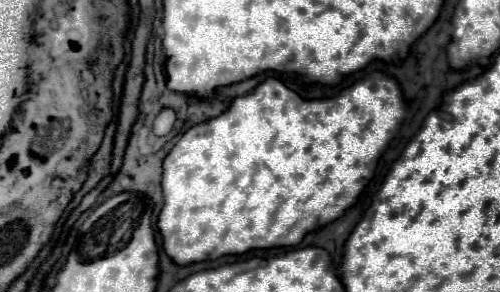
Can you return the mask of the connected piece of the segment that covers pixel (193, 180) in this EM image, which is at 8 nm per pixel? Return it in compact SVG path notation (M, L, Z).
M381 71L373 72L371 76L363 78L359 83L351 85L345 89L339 97L333 99L317 99L317 101L307 101L301 99L295 91L287 89L279 79L269 77L263 81L257 89L253 89L245 97L237 97L229 111L225 111L221 117L215 117L211 121L193 125L179 141L177 145L169 151L169 155L163 161L163 179L161 179L161 189L163 189L163 207L159 213L159 233L163 235L163 249L165 253L173 259L177 265L189 265L189 263L199 263L205 259L219 259L223 255L243 255L253 249L275 249L275 247L293 247L303 241L307 231L313 227L323 227L335 219L339 219L349 207L355 205L359 193L363 187L369 183L373 171L375 171L375 155L379 161L379 155L387 147L389 139L395 135L399 121L403 119L403 101L401 101L401 91L394 78L387 76Z

